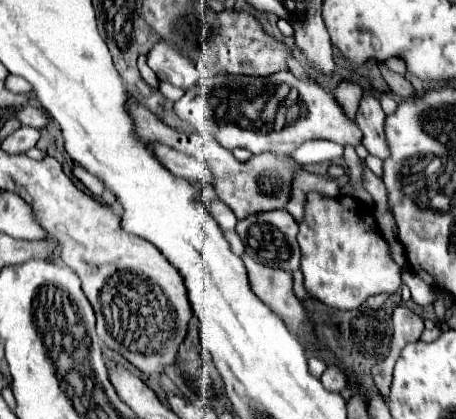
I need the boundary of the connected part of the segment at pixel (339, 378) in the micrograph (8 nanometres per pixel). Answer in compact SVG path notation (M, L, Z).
M334 367L326 369L326 371L322 373L320 381L322 381L322 385L324 385L326 389L336 391L336 393L338 393L338 391L342 391L342 389L346 387L346 379L344 379L342 371L338 371L338 369L334 369Z

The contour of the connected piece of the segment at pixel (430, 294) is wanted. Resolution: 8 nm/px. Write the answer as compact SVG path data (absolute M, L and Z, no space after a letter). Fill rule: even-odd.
M404 269L404 271L402 271L402 281L410 287L410 291L412 291L412 299L414 299L418 305L434 303L436 293L434 293L426 283L424 283L424 279L418 279L412 271Z

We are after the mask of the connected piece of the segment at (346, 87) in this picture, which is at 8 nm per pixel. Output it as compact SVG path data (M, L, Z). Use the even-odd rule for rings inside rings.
M344 79L340 81L334 91L332 91L332 97L338 101L340 107L344 107L344 115L348 115L348 119L355 119L358 103L360 103L360 97L362 97L362 87L356 83L356 81L350 81L350 79Z

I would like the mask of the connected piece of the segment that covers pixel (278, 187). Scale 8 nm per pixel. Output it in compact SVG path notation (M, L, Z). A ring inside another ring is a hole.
M128 93L128 109L136 121L136 133L148 133L150 129L156 131L156 139L154 141L164 141L174 149L180 149L192 157L200 157L214 175L214 191L216 195L228 205L232 207L234 215L238 219L244 219L250 213L260 213L260 211L274 211L274 209L284 209L286 203L290 201L290 193L292 193L292 179L294 179L294 171L302 169L302 165L298 161L294 161L292 157L278 157L272 153L262 153L262 155L254 155L252 159L248 159L246 163L240 163L234 159L234 155L226 149L222 149L214 137L210 147L206 147L198 135L194 133L182 133L176 131L172 127L168 127L164 121L160 121L150 109L146 109L144 105L136 103L136 99Z

